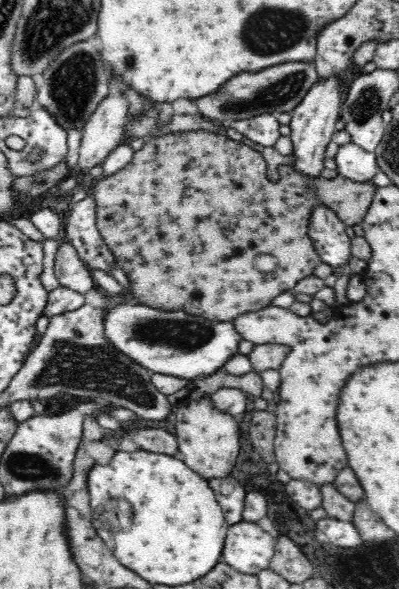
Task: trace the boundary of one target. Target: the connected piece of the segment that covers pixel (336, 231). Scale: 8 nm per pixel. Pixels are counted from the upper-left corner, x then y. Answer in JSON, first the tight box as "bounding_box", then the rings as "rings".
{"bounding_box":[307,202,352,267],"rings":[[[318,202],[311,209],[307,229],[309,239],[322,261],[332,267],[344,263],[351,256],[352,242],[346,228],[340,216],[324,202]]]}

